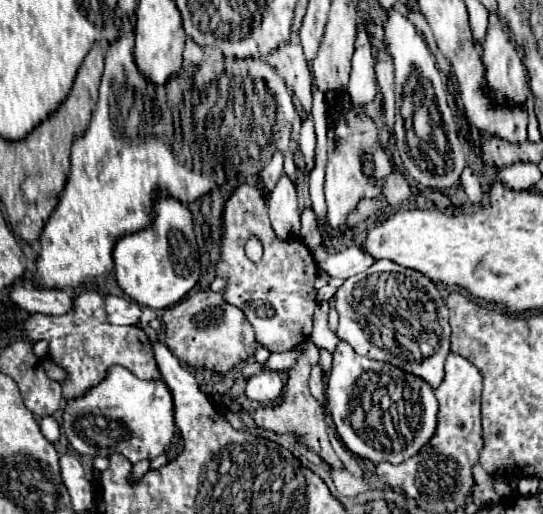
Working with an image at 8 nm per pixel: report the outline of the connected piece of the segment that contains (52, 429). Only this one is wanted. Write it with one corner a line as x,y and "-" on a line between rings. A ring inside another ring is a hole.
46,416
46,418
40,420
40,430
42,430
42,434
44,434
52,444
58,442
58,438
60,438
60,428
58,428
58,422
56,422
52,416

